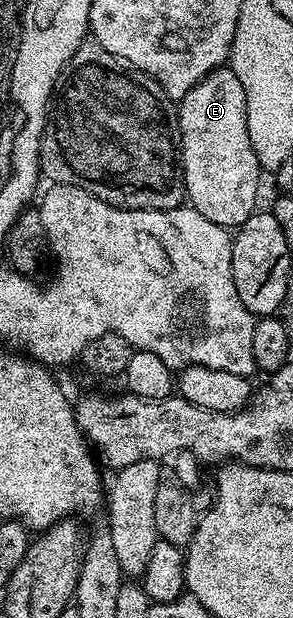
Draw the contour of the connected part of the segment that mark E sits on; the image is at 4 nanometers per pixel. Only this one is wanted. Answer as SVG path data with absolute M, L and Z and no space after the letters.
M223 64L200 84L192 87L176 106L178 112L178 133L180 135L180 157L182 175L186 181L186 198L200 216L208 216L212 224L220 224L227 228L237 228L250 219L255 213L258 202L258 181L264 177L264 171L258 165L258 157L252 148L252 140L248 136L248 120L246 119L246 97L244 84L236 76L229 65Z

